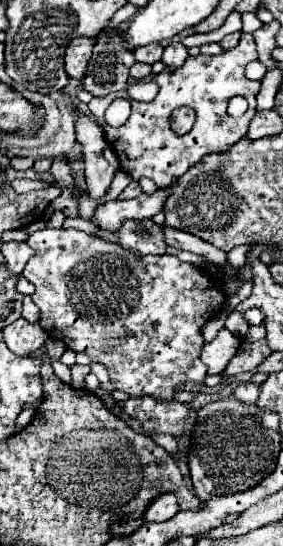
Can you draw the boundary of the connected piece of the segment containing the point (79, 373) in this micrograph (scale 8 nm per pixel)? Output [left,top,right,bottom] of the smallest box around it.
[70,364,91,389]

